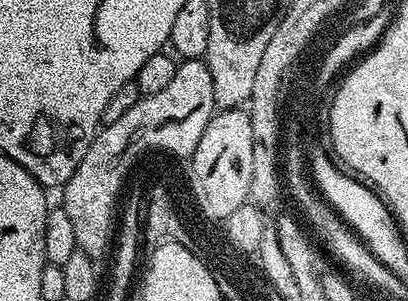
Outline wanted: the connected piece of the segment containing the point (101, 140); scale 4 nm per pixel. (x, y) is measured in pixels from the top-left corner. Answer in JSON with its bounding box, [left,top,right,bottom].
[60,59,217,256]

